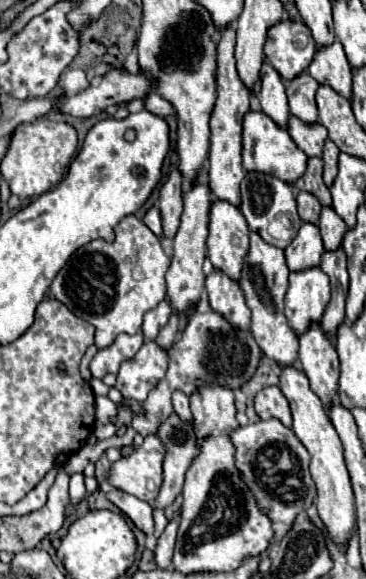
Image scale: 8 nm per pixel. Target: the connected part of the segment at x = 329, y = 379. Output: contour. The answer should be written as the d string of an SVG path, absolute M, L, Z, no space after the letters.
M311 325L299 339L299 361L309 379L311 391L321 399L323 407L329 409L339 391L339 359L331 339L319 325Z

